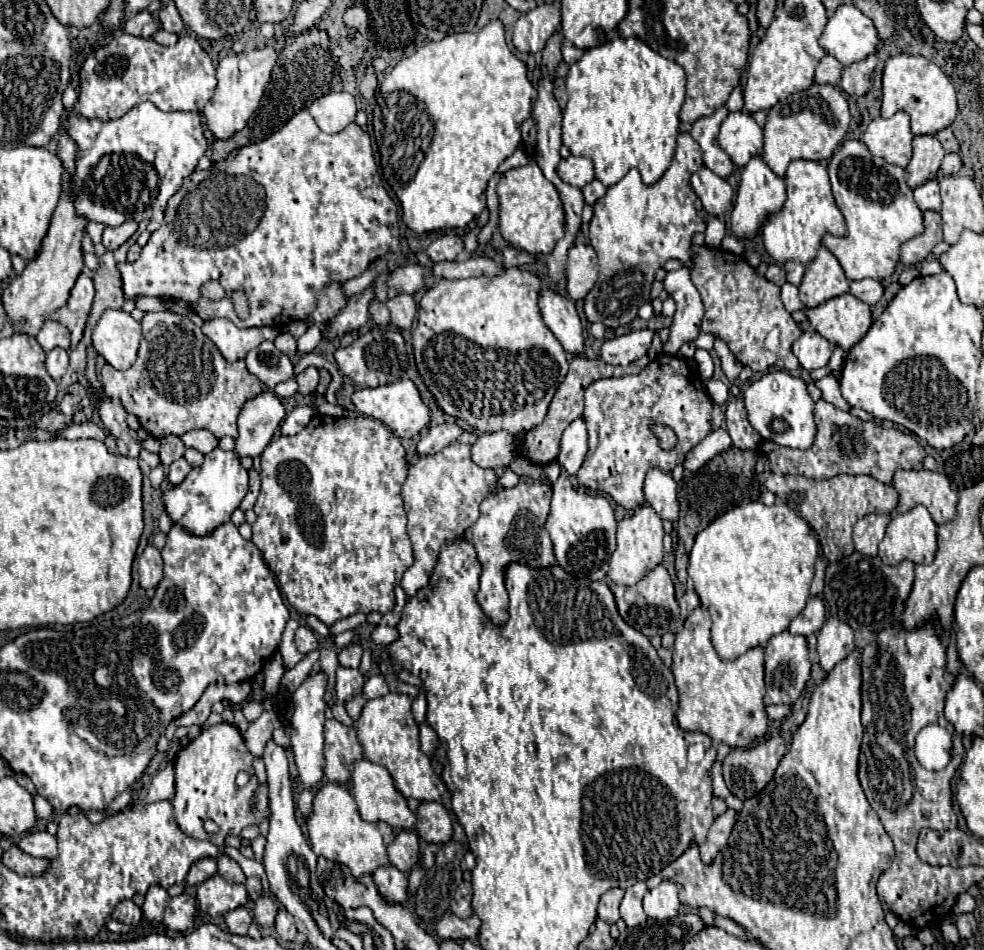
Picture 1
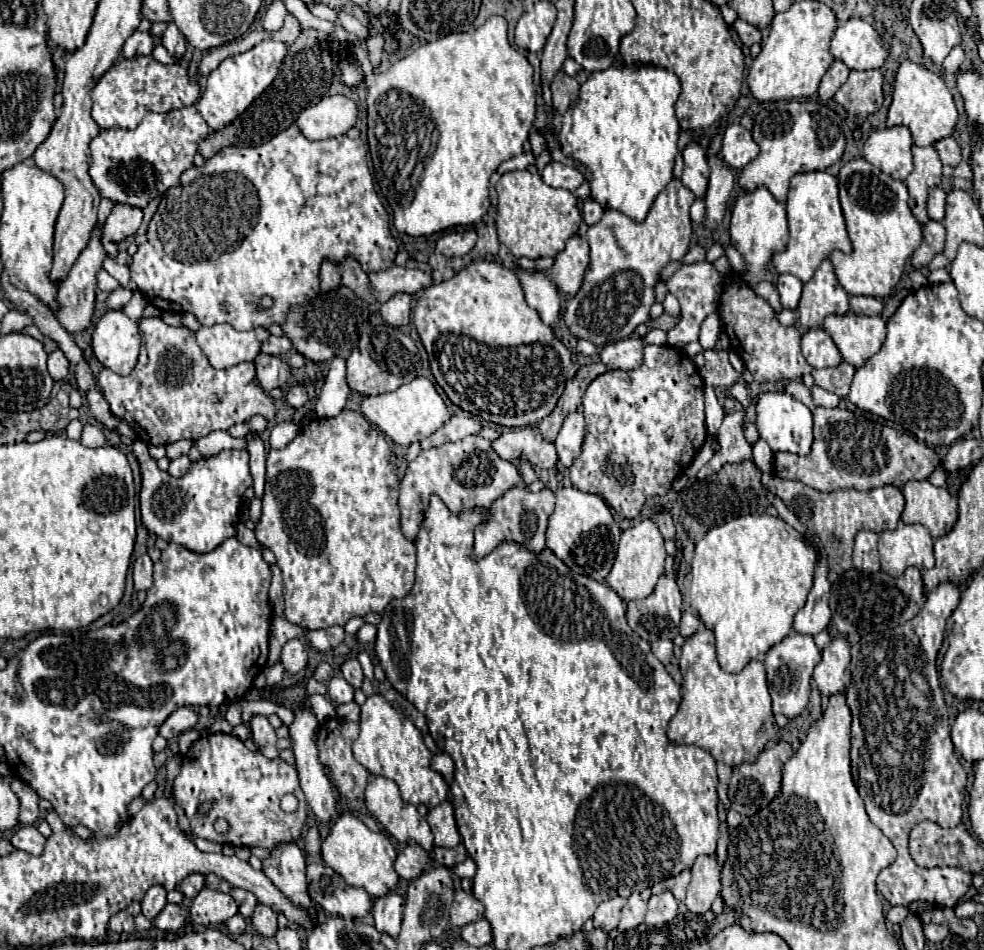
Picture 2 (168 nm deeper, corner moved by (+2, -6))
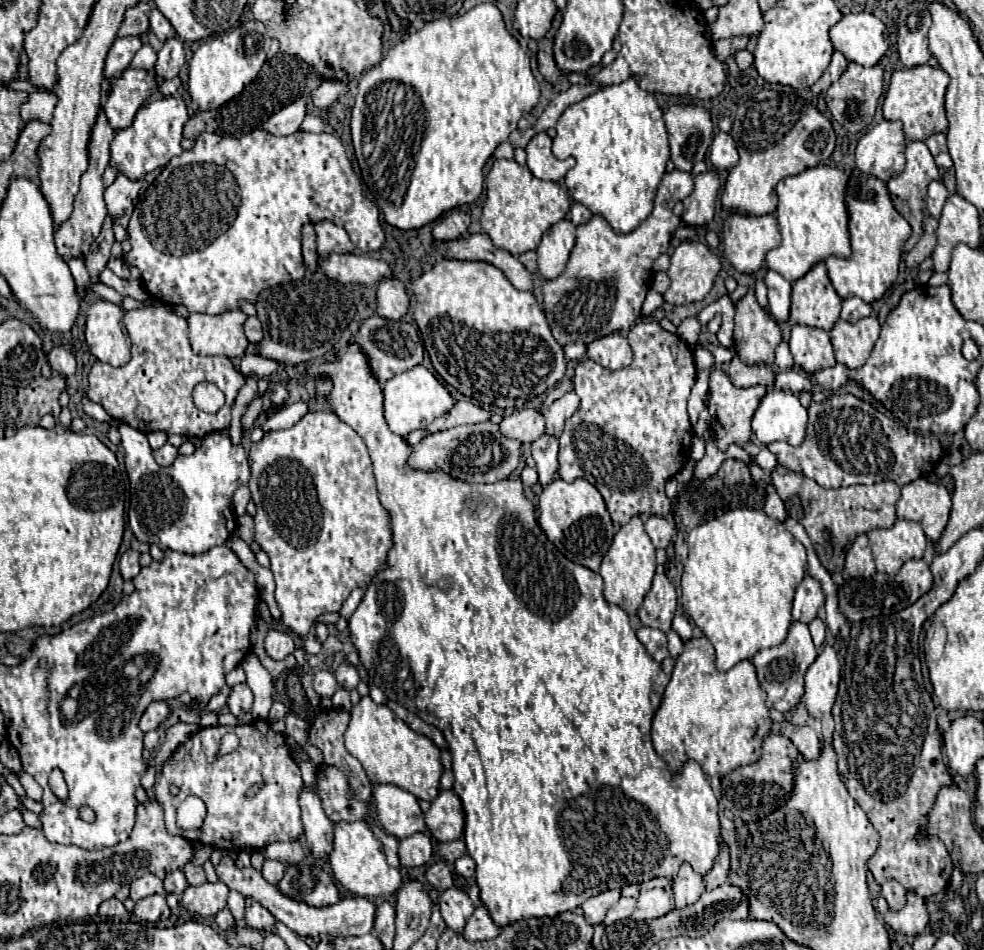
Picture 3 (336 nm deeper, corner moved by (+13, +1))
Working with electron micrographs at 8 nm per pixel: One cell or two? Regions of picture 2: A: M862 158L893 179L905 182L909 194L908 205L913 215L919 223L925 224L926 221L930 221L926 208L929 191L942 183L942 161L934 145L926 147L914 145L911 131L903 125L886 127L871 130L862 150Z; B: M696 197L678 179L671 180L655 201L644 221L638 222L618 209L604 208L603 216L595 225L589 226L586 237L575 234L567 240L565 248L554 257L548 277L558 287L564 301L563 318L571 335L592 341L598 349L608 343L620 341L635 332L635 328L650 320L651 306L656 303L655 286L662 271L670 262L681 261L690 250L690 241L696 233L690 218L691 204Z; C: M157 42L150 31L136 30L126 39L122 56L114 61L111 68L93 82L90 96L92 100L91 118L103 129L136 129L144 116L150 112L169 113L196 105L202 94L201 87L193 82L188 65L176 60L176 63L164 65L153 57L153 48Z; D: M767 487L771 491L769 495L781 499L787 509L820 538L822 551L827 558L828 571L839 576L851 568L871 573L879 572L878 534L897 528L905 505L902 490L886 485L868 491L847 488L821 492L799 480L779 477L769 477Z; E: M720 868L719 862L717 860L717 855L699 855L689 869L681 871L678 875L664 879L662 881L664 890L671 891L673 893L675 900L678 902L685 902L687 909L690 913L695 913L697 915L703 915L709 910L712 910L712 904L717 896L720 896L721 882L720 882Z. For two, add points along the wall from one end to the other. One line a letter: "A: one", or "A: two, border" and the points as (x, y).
A: two, border (913, 144), (911, 146), (913, 165), (904, 181)
B: two, border (585, 237), (589, 245), (588, 266), (577, 292), (572, 297), (567, 298)
C: two, border (151, 55), (136, 55), (122, 56)
D: two, border (878, 533), (874, 530), (861, 528), (854, 535), (851, 552), (851, 562), (854, 567)
E: two, border (690, 868), (691, 877), (686, 888), (685, 901)

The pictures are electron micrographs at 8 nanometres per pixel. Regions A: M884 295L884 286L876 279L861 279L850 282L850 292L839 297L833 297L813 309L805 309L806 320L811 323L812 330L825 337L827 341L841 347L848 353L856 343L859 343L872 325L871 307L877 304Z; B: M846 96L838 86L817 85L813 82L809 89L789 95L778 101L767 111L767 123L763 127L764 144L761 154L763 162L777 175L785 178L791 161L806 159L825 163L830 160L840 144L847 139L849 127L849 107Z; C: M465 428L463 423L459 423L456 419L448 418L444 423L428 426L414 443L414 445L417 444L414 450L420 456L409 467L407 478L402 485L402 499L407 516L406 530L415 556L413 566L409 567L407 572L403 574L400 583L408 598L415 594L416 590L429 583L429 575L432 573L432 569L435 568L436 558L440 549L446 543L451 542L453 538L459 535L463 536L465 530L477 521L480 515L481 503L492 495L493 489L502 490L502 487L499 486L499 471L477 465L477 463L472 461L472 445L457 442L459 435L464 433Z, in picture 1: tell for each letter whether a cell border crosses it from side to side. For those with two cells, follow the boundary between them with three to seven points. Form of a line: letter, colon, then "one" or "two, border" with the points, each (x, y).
A: two, border (850, 291), (854, 296), (871, 306)
B: one
C: two, border (456, 440), (449, 442), (436, 452), (420, 455)

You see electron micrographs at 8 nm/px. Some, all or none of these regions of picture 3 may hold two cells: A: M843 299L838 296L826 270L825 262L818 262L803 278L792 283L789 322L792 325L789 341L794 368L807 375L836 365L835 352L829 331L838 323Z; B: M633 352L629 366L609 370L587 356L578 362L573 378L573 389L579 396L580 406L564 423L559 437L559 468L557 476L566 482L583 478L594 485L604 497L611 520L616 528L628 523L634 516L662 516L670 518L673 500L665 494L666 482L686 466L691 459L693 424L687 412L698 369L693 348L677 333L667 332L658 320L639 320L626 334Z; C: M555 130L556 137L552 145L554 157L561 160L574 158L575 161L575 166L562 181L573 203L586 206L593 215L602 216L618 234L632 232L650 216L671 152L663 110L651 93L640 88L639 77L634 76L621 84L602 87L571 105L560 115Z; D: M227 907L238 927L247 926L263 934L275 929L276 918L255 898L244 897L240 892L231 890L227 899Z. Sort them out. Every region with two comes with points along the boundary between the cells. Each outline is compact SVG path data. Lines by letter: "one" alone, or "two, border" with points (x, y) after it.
A: two, border (792, 325), (810, 325), (828, 331)
B: one
C: one
D: two, border (245, 897), (244, 911), (244, 925)

